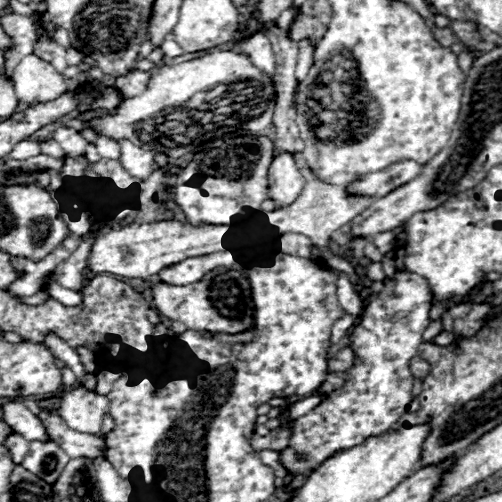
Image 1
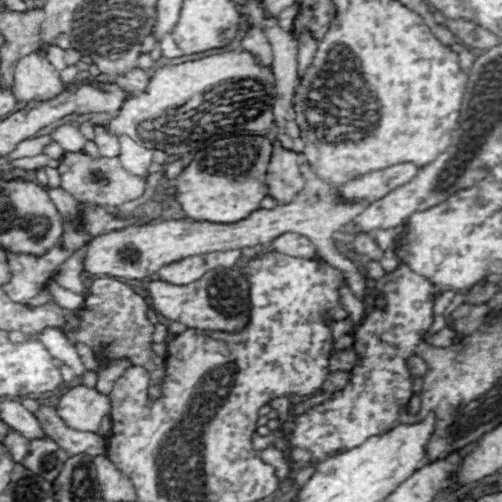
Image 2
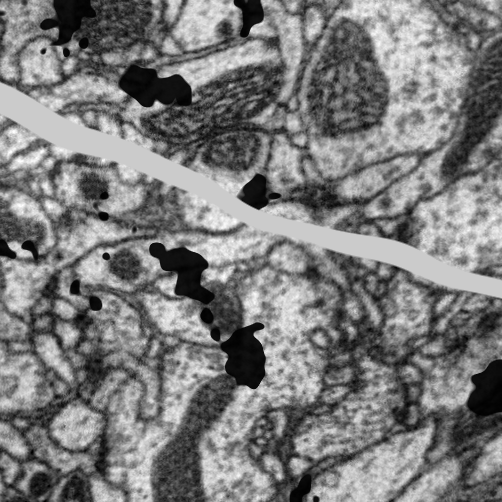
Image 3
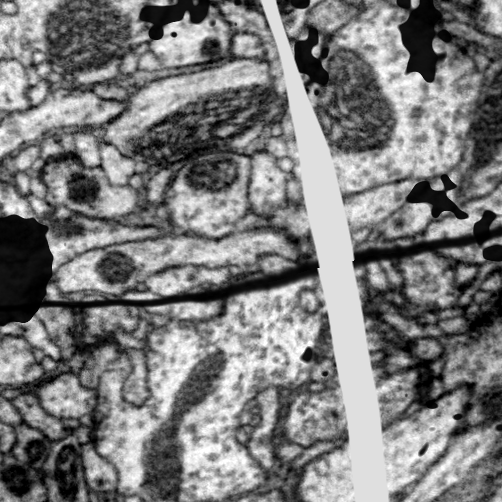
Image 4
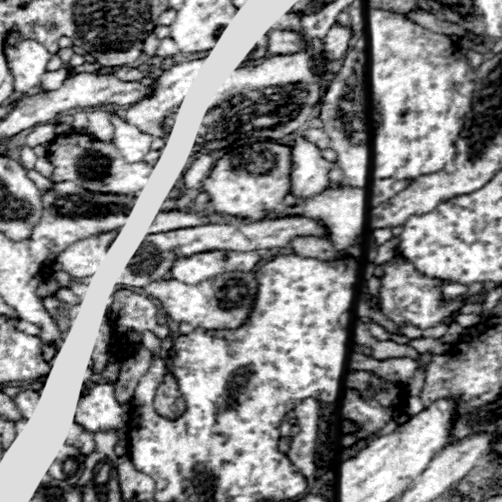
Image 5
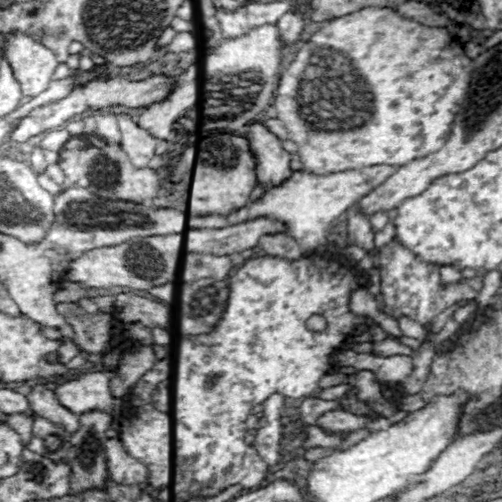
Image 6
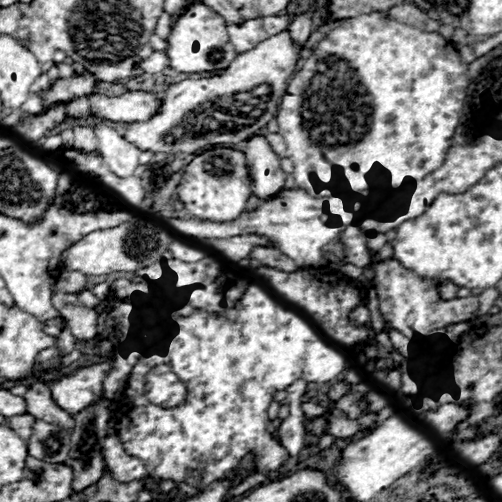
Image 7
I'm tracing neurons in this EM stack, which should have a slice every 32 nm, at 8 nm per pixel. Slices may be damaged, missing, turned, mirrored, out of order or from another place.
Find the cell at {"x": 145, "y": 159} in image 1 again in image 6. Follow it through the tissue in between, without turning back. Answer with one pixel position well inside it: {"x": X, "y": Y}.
{"x": 141, "y": 149}

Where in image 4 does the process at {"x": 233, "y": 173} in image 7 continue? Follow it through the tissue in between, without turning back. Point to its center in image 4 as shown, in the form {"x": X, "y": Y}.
{"x": 208, "y": 197}

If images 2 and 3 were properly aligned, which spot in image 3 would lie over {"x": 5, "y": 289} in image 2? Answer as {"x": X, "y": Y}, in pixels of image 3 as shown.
{"x": 2, "y": 297}

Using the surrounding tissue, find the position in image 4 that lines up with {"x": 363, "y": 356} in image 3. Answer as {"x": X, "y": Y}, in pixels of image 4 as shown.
{"x": 384, "y": 322}

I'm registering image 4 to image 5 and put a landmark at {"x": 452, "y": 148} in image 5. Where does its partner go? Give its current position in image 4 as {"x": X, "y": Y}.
{"x": 462, "y": 150}

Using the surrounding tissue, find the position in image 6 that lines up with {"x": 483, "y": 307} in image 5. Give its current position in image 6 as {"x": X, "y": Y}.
{"x": 477, "y": 298}

